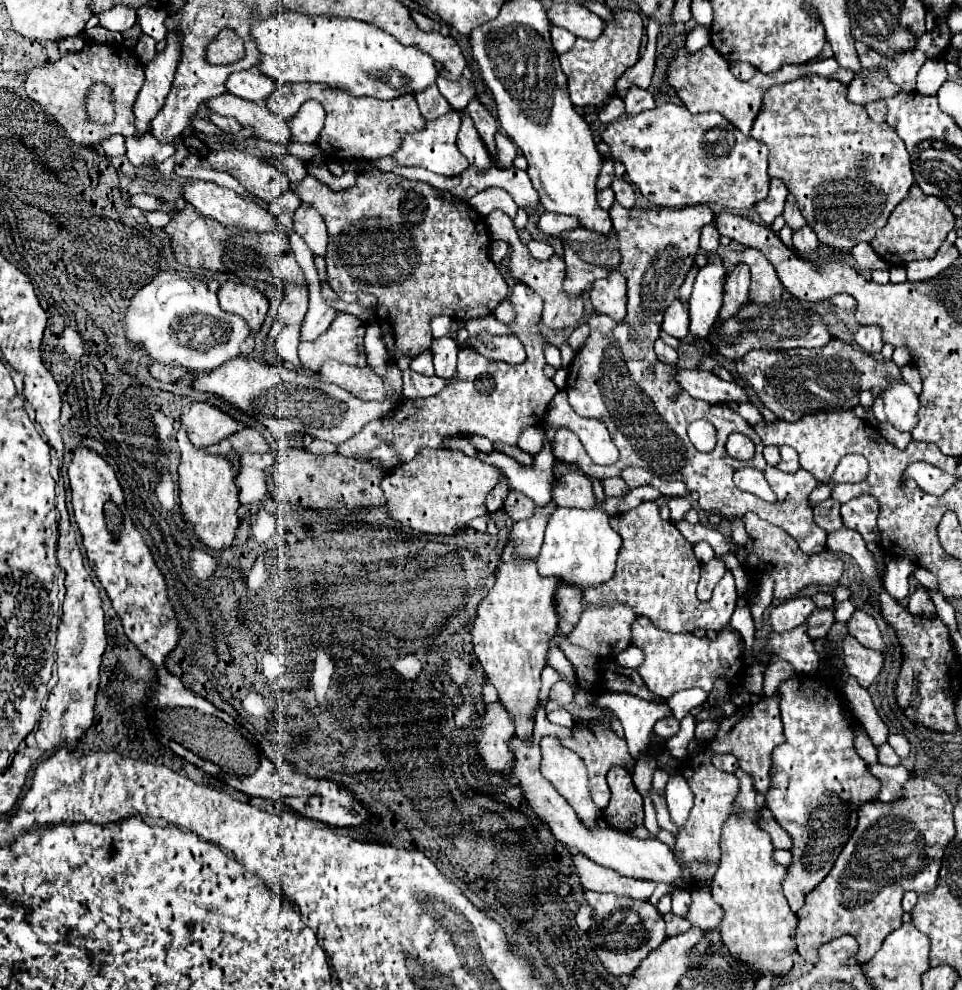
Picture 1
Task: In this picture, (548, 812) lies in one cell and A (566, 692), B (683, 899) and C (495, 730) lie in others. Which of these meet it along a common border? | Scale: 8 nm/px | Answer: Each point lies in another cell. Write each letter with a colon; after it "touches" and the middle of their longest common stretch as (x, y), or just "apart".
A: touches (551, 687)
B: touches (682, 889)
C: touches (510, 751)

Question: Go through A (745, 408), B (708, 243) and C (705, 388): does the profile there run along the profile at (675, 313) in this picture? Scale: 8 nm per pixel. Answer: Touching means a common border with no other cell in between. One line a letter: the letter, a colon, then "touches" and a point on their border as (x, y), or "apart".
A: apart
B: apart
C: apart

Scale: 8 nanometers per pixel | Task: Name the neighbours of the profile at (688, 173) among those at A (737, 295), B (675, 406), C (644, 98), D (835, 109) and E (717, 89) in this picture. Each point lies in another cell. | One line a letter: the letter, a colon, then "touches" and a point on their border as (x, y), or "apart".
A: apart
B: touches (681, 207)
C: touches (641, 112)
D: touches (767, 152)
E: touches (718, 113)

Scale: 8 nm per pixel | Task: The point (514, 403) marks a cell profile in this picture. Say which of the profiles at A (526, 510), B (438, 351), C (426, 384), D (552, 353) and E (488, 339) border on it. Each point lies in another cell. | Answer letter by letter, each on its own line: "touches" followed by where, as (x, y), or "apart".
A: apart
B: touches (456, 363)
C: touches (433, 395)
D: touches (543, 353)
E: touches (502, 360)

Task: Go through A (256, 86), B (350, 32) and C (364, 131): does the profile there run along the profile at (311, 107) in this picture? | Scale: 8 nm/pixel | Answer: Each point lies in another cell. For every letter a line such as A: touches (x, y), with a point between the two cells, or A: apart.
A: apart
B: apart
C: touches (322, 107)

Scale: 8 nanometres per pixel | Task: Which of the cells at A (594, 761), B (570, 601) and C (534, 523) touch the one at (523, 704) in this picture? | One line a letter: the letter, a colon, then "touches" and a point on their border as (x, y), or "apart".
A: apart
B: touches (554, 608)
C: touches (523, 560)

